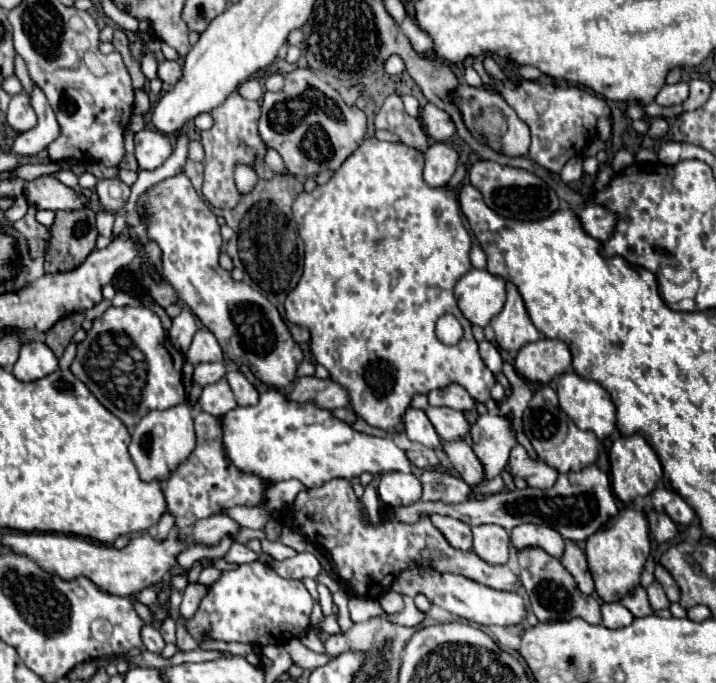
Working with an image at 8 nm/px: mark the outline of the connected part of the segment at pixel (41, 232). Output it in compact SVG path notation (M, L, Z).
M31 206L27 216L19 222L15 222L15 230L19 230L25 238L41 238L43 244L47 244L49 240L49 228L41 226L37 220L35 220L35 208Z

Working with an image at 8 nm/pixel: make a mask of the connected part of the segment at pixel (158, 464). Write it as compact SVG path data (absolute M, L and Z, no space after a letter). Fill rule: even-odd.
M177 404L173 408L167 410L151 410L131 432L133 440L129 444L129 454L137 466L137 472L141 476L141 480L165 480L183 460L187 460L187 456L193 452L195 448L195 430L193 430L193 416L191 416L191 408L187 404Z

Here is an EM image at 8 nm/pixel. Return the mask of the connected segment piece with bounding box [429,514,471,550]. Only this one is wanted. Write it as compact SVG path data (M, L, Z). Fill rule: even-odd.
M433 514L429 518L443 532L443 536L453 548L471 550L471 528L465 522L455 520L451 516L441 516L441 514Z

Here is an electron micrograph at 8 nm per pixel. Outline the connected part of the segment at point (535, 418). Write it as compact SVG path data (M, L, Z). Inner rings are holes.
M541 386L533 394L523 414L523 428L537 456L557 472L579 472L581 468L587 468L597 460L597 436L593 432L583 432L575 426L575 422L559 408L557 394L551 386Z

